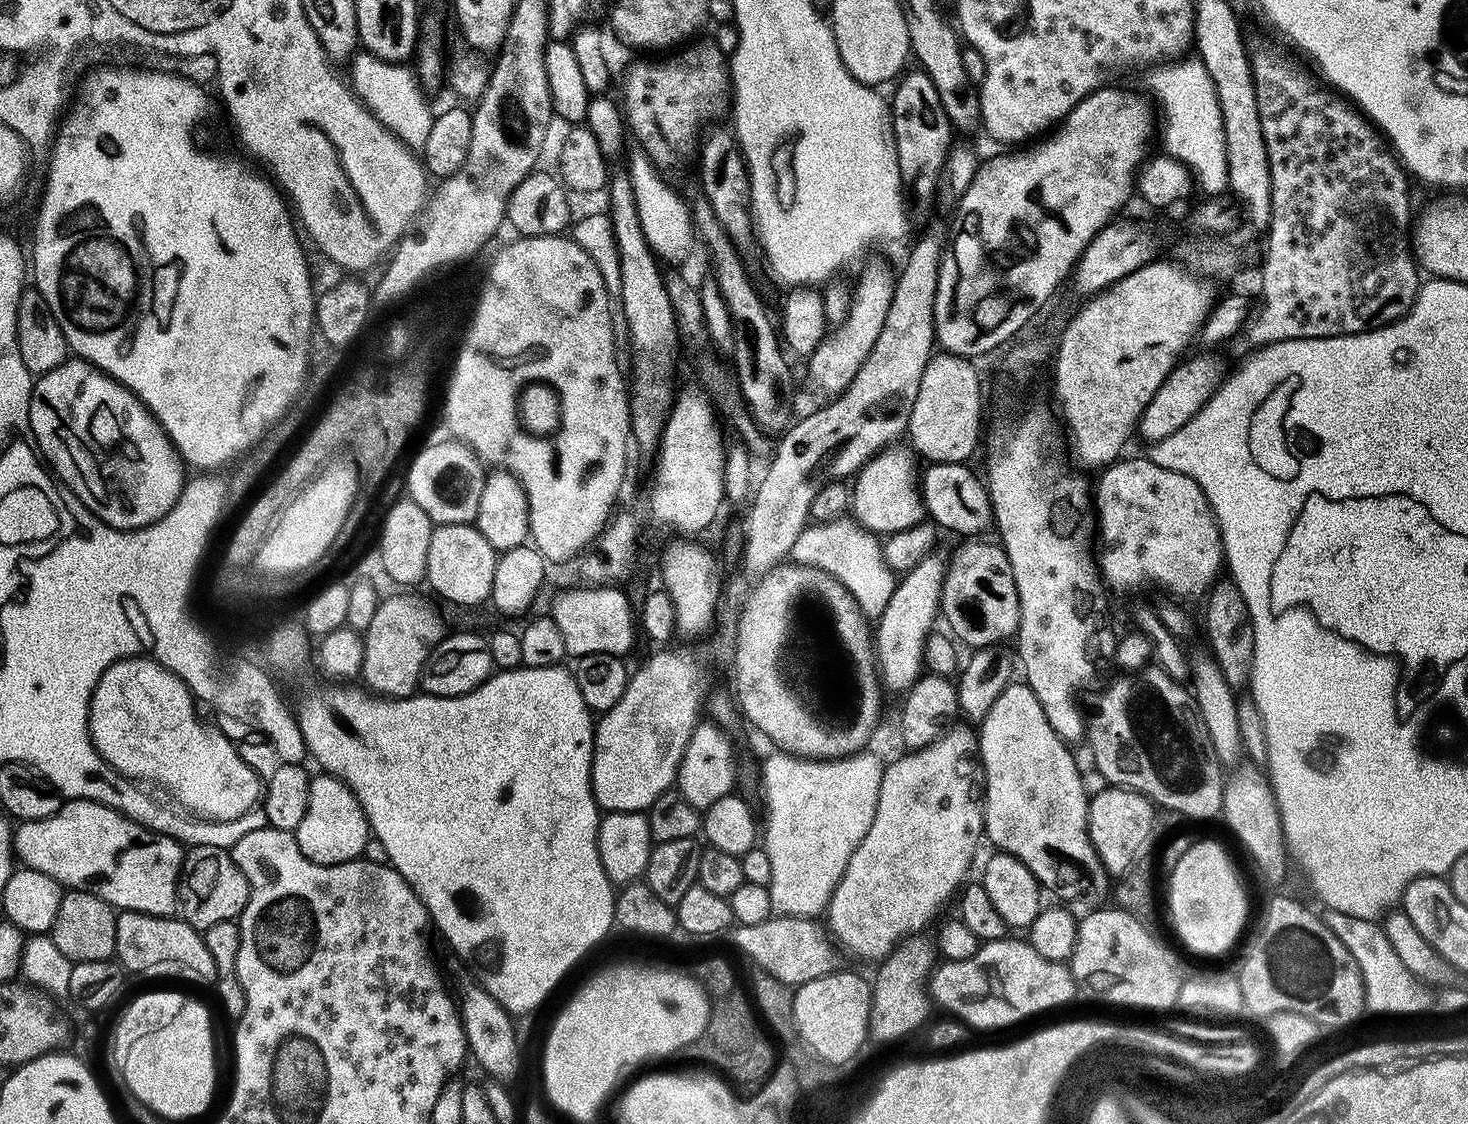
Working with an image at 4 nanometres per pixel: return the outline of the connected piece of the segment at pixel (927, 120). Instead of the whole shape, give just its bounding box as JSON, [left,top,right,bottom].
[890,70,954,204]

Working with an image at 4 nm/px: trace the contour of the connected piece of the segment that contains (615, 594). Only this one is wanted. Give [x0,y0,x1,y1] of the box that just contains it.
[550,586,638,658]

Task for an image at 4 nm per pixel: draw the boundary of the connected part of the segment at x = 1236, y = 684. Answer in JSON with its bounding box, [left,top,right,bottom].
[1204,578,1254,689]

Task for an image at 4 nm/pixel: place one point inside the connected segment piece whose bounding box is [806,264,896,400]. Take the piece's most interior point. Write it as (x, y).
(834, 364)

